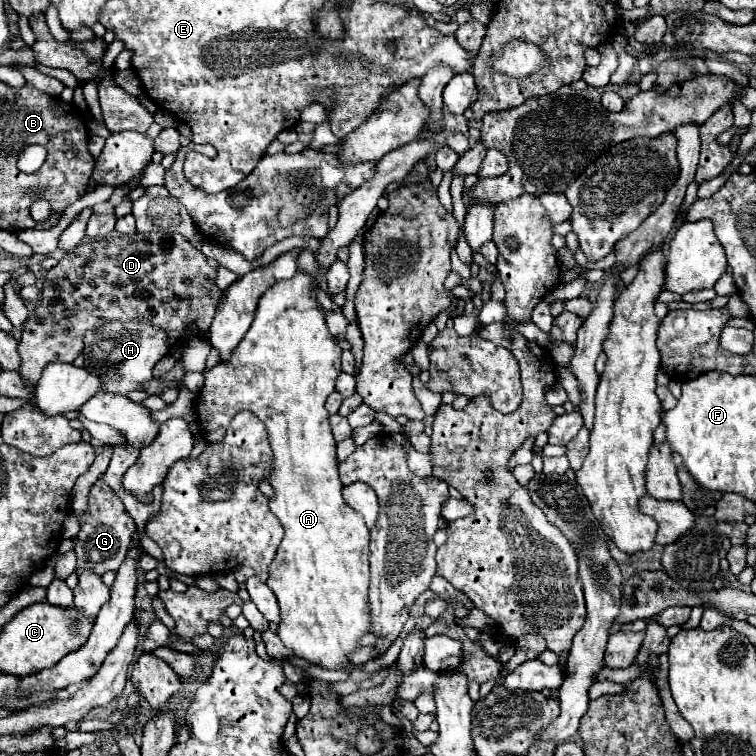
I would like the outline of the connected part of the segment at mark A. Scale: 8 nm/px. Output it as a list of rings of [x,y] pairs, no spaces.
[[[301,270],[291,280],[279,282],[263,294],[257,316],[231,358],[203,372],[205,384],[197,400],[197,418],[205,442],[223,440],[227,424],[239,410],[251,410],[267,426],[273,448],[271,486],[275,490],[269,508],[285,530],[267,580],[281,608],[277,634],[295,656],[327,670],[349,670],[347,654],[361,648],[359,638],[369,632],[369,528],[363,516],[351,510],[341,496],[343,484],[337,472],[335,440],[325,410],[325,400],[335,390],[335,380],[341,374],[341,348],[327,330],[315,292],[311,274]]]

